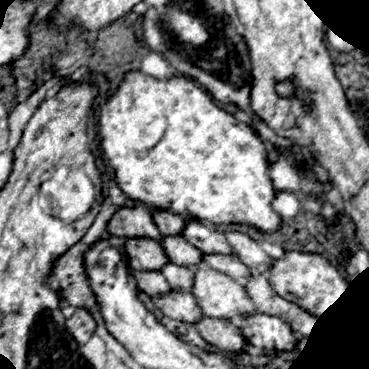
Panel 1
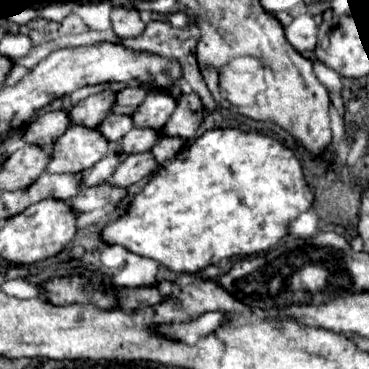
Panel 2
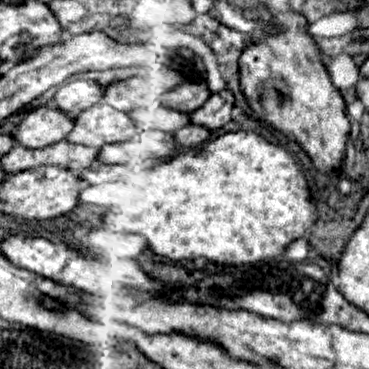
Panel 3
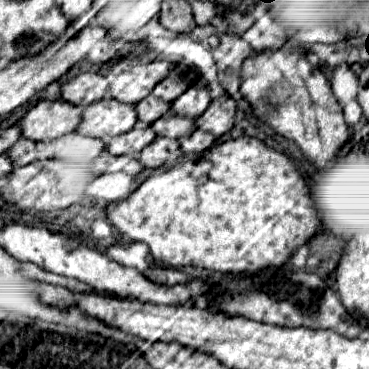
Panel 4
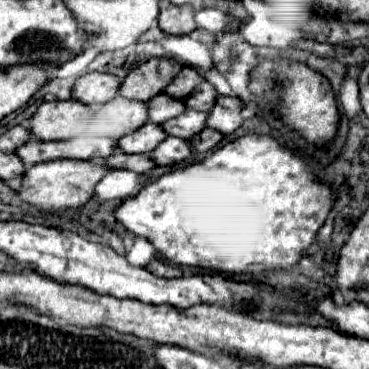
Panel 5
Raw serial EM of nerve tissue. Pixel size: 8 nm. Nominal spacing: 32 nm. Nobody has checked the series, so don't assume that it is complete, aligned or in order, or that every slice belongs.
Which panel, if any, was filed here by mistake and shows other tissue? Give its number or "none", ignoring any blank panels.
none

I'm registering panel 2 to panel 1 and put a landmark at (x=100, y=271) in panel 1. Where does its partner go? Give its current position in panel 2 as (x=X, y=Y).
(x=160, y=66)

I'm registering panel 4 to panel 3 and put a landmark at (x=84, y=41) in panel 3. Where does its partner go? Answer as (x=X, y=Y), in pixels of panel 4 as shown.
(x=86, y=34)

